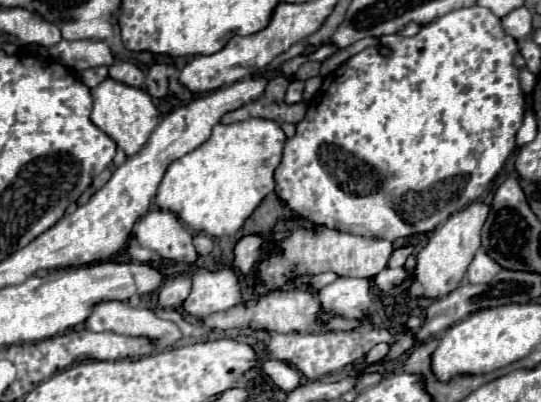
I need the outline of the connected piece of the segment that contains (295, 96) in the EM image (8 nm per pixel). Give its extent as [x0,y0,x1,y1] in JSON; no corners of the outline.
[285,80,305,102]

